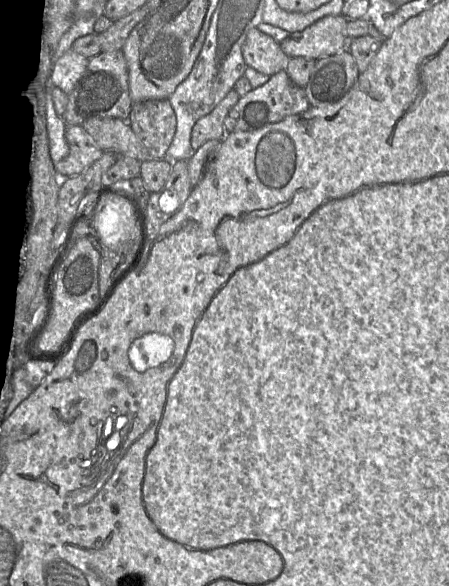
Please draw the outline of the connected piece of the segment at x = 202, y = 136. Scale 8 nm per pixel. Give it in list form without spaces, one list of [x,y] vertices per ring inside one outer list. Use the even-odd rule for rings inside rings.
[[[233,88],[209,114],[201,117],[195,123],[191,132],[193,151],[198,150],[209,140],[222,140],[224,138],[226,133],[224,120],[239,98],[239,94]]]

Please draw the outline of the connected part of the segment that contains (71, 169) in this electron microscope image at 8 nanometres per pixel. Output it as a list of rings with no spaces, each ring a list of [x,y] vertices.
[[[68,124],[65,136],[70,151],[68,156],[57,164],[57,171],[61,177],[79,175],[102,157],[104,151],[81,125]]]

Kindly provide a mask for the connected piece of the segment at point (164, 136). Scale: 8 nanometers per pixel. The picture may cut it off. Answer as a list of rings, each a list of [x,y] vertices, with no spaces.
[[[168,99],[133,103],[127,122],[150,158],[166,158],[176,131],[176,116]]]

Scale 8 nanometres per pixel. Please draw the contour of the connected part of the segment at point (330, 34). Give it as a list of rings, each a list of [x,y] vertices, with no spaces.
[[[342,14],[325,16],[302,31],[290,33],[280,47],[292,57],[318,59],[347,48],[347,18]]]

